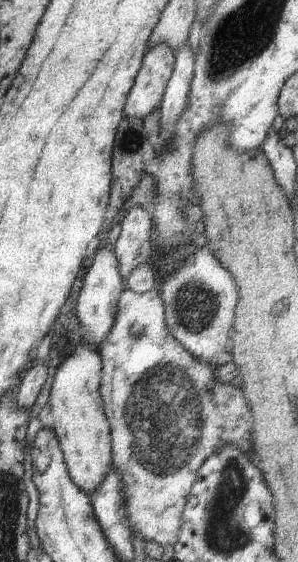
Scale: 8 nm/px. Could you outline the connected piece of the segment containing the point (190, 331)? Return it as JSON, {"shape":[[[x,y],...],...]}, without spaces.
{"shape":[[[207,246],[191,247],[188,252],[189,256],[175,268],[175,274],[162,280],[160,293],[166,304],[166,321],[173,336],[193,356],[197,356],[197,360],[215,368],[220,367],[233,361],[227,346],[234,330],[237,302],[240,299],[239,286],[235,276],[217,262]]]}

